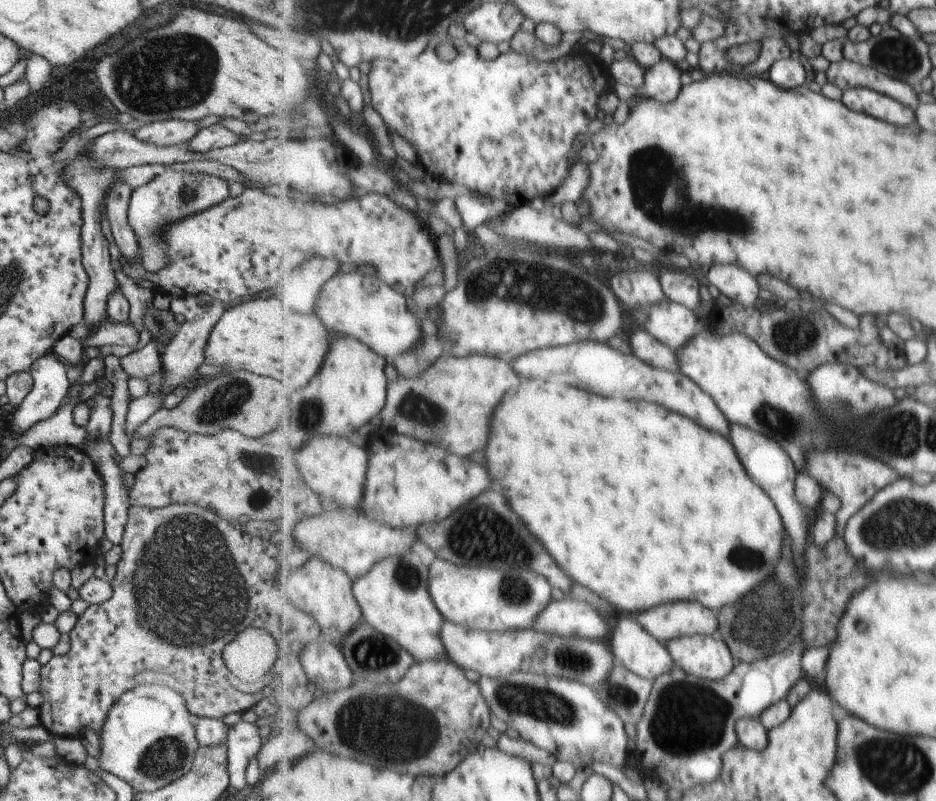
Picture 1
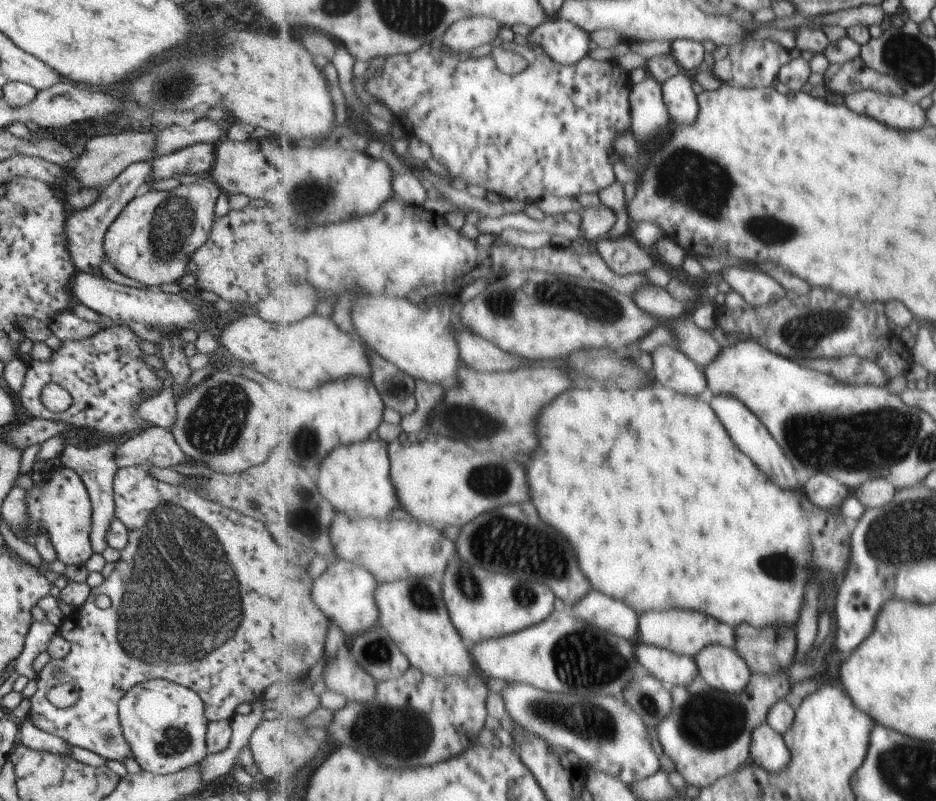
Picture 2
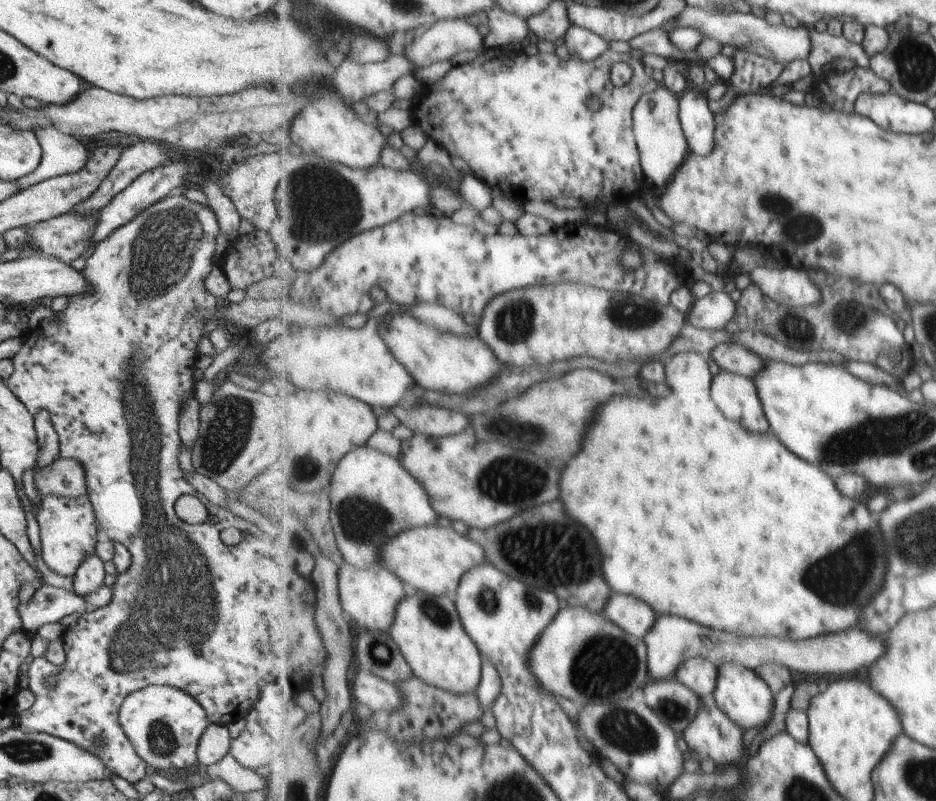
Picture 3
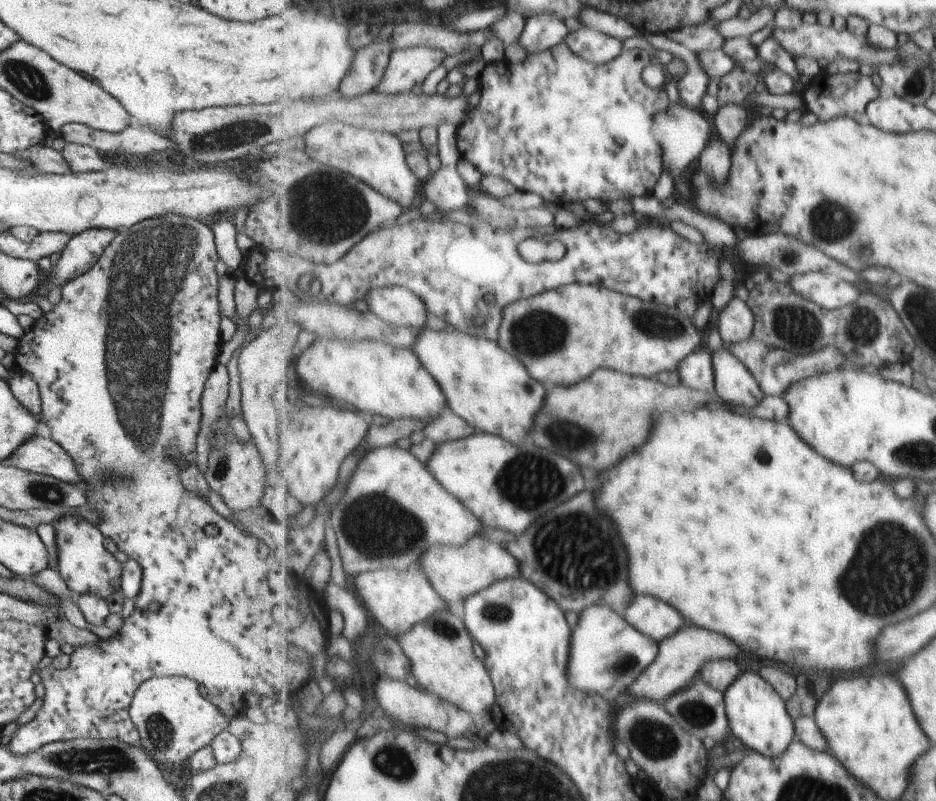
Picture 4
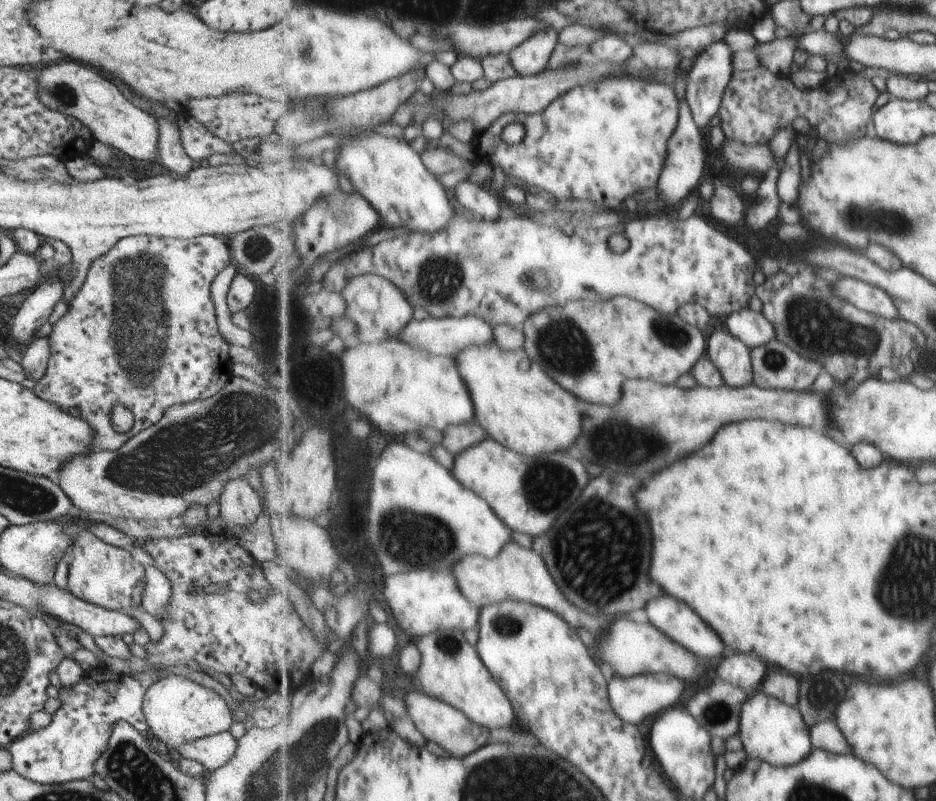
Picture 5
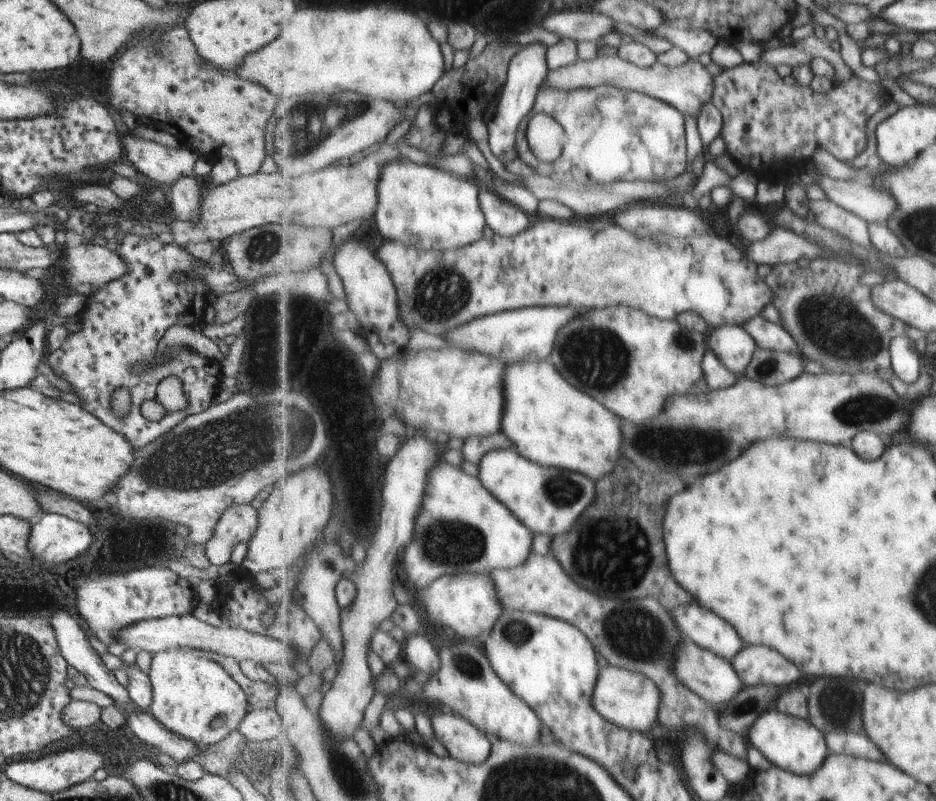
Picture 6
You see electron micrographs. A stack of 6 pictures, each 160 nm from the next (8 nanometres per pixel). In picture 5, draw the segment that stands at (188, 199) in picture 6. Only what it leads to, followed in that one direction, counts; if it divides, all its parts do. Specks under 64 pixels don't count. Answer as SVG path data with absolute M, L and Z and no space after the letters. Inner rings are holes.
M153 116L155 122L159 122L157 130L157 145L159 146L158 158L167 174L173 176L185 176L194 167L192 161L183 152L179 142L178 124L167 120L164 116Z

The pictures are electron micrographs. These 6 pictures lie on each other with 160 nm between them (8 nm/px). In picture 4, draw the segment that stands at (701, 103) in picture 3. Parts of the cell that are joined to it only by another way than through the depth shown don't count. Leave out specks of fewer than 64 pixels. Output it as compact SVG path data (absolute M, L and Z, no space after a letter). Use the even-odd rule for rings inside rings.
M714 128L713 140L711 144L705 148L703 156L699 156L698 164L701 164L701 168L715 176L719 184L723 184L729 176L729 168L731 168L731 160L729 160L729 146L725 144L725 140L716 132Z

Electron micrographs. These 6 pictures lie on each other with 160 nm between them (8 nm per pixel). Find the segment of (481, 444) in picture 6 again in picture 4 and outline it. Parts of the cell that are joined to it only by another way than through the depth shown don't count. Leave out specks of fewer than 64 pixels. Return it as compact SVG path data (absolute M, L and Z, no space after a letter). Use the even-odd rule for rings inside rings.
M449 408L446 410L447 412L443 411L435 422L431 422L431 424L423 428L426 438L431 438L438 444L443 444L445 442L463 440L477 433L469 422L459 418L453 410Z

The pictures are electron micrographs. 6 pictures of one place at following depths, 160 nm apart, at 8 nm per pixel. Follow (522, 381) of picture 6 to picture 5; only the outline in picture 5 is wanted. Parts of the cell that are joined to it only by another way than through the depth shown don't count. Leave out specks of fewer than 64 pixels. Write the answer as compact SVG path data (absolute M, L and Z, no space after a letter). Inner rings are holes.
M481 344L461 350L455 362L471 388L478 410L477 422L499 444L527 457L543 456L575 444L583 416L577 398L563 390L524 349L504 350L496 344Z

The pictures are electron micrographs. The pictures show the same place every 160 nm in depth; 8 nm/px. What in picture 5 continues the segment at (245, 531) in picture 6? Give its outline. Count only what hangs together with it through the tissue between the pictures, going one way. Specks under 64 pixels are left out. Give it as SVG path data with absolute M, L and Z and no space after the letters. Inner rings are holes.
M245 477L231 478L231 480L227 480L227 484L223 486L223 492L219 494L219 517L227 526L227 531L254 524L258 515L261 513L259 498L257 498L257 494L251 490L249 482L250 480Z

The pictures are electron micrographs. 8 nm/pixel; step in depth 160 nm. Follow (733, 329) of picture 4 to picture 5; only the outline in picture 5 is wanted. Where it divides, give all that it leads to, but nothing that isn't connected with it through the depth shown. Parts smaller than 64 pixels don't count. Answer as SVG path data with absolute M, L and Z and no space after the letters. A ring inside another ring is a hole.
M743 308L725 320L726 329L745 342L752 350L759 346L767 346L777 339L775 326L762 314L751 308Z

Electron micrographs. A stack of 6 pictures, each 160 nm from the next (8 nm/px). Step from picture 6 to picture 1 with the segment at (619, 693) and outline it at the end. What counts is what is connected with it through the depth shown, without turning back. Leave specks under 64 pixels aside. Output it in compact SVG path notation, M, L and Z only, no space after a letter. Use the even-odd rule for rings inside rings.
M698 600L661 603L641 611L639 622L662 643L680 636L715 635L721 624L718 612Z

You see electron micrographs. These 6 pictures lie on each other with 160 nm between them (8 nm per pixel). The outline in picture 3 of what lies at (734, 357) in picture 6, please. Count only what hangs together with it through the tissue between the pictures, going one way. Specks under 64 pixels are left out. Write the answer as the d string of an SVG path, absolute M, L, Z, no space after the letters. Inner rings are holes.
M720 369L713 378L710 396L727 417L737 420L743 428L753 430L753 432L769 432L770 423L765 415L764 403L759 398L759 392L757 392L753 378Z

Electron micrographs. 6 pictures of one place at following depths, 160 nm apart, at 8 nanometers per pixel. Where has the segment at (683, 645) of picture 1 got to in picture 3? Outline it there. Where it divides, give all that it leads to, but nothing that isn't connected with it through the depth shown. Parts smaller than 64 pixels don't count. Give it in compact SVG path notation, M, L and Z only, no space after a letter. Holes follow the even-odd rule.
M733 663L718 665L718 684L711 699L744 729L757 731L764 728L771 718L771 708L775 704L774 692L771 687L755 669Z

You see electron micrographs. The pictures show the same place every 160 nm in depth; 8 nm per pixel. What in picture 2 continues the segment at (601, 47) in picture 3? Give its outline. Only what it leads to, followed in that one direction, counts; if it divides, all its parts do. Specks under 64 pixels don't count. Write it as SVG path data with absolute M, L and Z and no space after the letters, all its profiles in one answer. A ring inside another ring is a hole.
M549 21L532 28L529 40L537 47L543 47L554 61L562 65L572 65L587 57L589 50L593 49L594 43L589 40L589 33L579 25L567 21Z

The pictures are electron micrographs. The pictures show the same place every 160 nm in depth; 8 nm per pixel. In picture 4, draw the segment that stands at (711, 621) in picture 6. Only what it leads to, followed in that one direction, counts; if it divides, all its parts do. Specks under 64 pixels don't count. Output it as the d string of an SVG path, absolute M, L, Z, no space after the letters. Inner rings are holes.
M645 594L635 596L625 617L639 632L659 643L668 636L677 634L679 628L685 624L683 616L673 606Z

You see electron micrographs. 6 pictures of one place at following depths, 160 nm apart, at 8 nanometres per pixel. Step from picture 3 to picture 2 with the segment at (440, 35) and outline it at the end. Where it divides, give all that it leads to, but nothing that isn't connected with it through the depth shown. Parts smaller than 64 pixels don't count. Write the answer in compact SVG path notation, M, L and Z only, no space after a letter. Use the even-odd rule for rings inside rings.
M469 16L451 25L444 34L443 47L457 54L475 50L477 46L495 42L504 25L493 17Z

